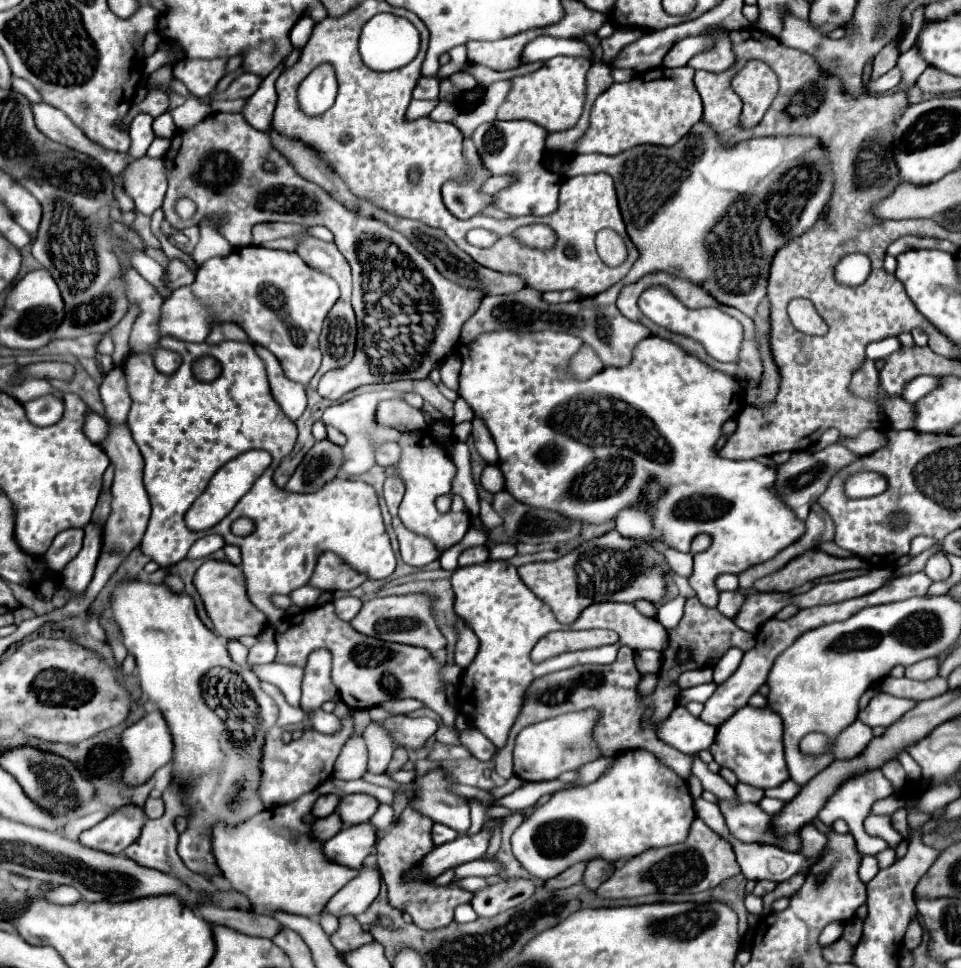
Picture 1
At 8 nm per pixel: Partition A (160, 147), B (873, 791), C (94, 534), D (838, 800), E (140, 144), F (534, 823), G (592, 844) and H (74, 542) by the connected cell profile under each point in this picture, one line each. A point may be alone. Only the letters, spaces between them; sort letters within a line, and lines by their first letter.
A
B D
C
E
F G
H

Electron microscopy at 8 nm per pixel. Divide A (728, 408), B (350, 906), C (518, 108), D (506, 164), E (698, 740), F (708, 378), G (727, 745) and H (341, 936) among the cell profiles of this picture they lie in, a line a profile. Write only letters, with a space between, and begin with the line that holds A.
A F
B
C
D
E
G
H

